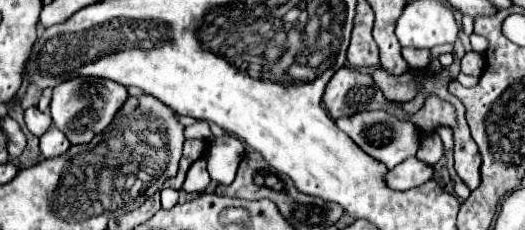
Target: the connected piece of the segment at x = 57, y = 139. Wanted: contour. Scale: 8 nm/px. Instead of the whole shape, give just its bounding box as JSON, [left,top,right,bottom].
[40,124,70,158]

